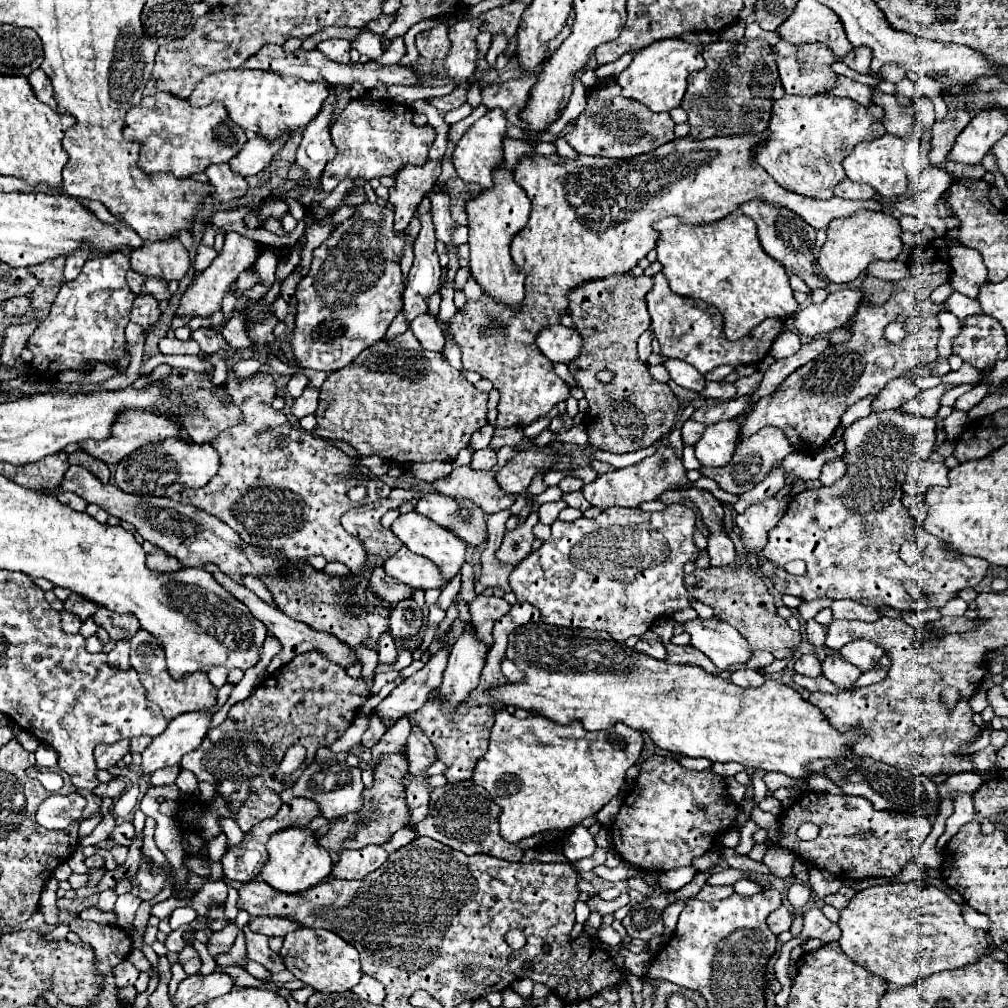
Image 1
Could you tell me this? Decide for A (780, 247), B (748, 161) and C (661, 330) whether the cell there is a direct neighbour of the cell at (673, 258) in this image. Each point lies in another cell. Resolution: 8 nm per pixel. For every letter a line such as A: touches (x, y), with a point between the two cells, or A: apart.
A: touches (760, 242)
B: touches (685, 223)
C: touches (718, 311)

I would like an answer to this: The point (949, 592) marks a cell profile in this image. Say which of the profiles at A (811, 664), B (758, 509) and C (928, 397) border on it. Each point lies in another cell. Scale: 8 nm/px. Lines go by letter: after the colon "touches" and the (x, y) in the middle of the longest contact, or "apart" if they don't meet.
A: apart
B: touches (775, 525)
C: touches (915, 414)

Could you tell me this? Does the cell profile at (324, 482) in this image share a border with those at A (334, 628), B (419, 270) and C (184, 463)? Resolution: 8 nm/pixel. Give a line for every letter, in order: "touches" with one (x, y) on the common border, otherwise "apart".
A: touches (360, 570)
B: apart
C: touches (218, 466)

